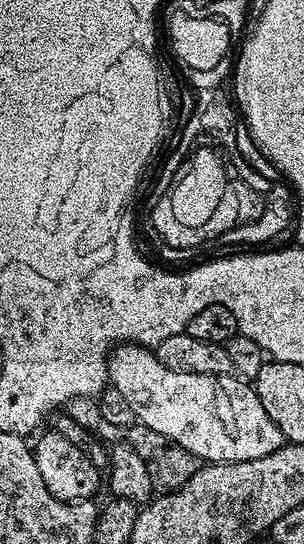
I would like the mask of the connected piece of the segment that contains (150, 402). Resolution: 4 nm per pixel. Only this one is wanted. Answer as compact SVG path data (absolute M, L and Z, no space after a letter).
M118 344L108 358L108 378L111 387L116 387L117 394L128 403L129 410L136 415L135 419L139 423L145 424L150 430L158 430L158 434L166 434L166 438L178 442L178 446L190 450L190 454L202 462L250 462L283 448L286 443L282 430L278 430L278 426L270 422L270 414L262 410L262 402L255 387L235 375L211 376L170 370L162 366L153 349L144 348L140 344Z

